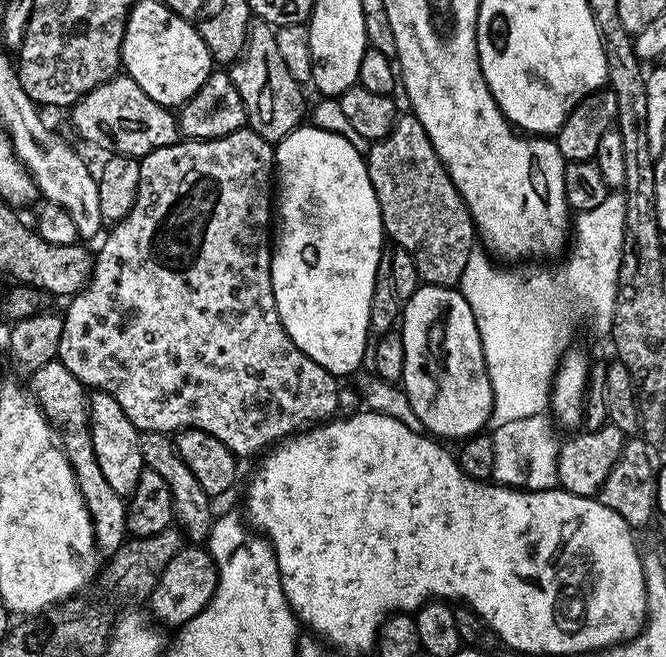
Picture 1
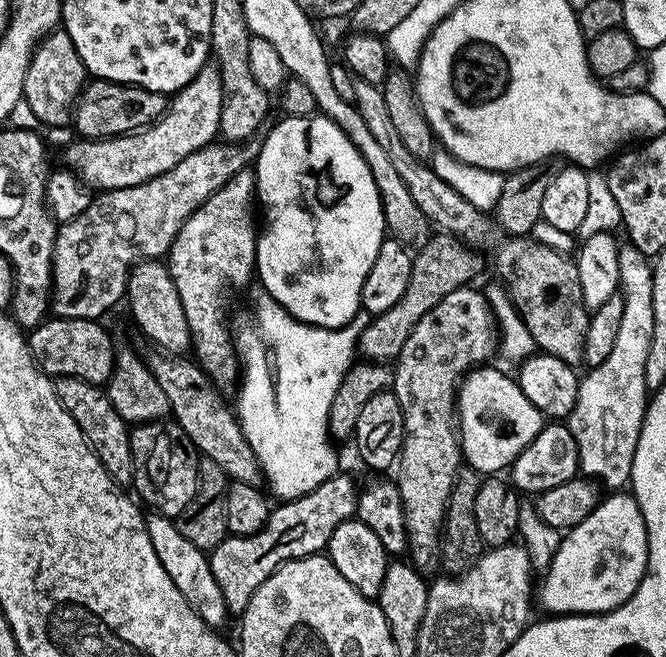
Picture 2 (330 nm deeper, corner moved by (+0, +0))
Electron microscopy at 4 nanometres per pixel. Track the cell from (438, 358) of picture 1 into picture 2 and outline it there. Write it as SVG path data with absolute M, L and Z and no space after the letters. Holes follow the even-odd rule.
M492 367L473 368L458 389L460 451L467 467L481 474L503 473L546 423L530 398L522 394L519 383Z

